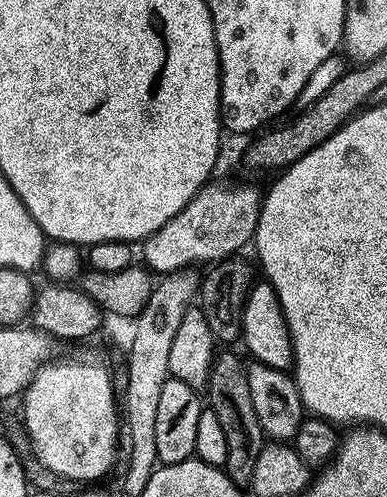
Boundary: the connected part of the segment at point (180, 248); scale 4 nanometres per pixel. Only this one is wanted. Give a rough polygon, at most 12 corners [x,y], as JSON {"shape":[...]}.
{"shape":[[209,182],[143,239],[156,274],[253,241],[262,190]]}

